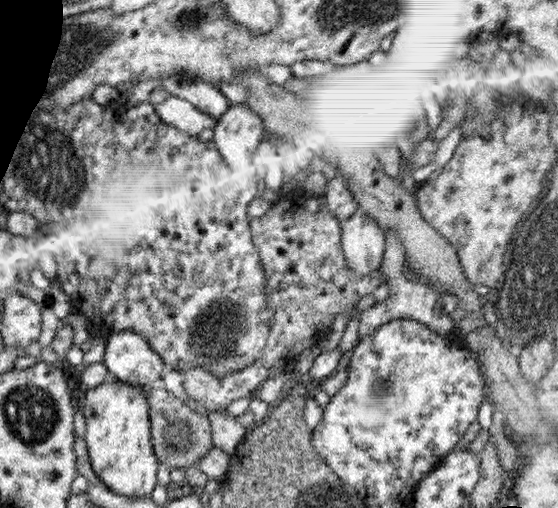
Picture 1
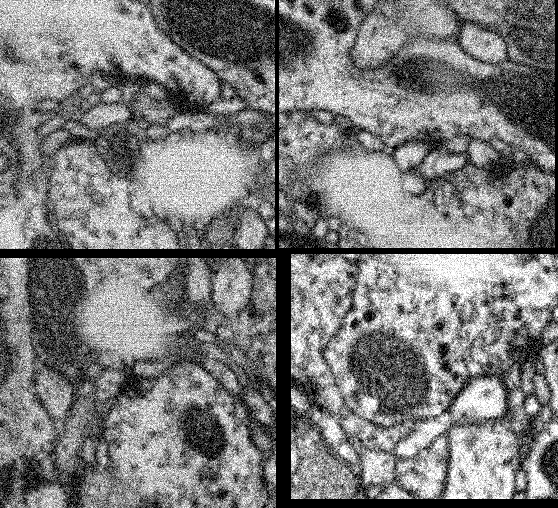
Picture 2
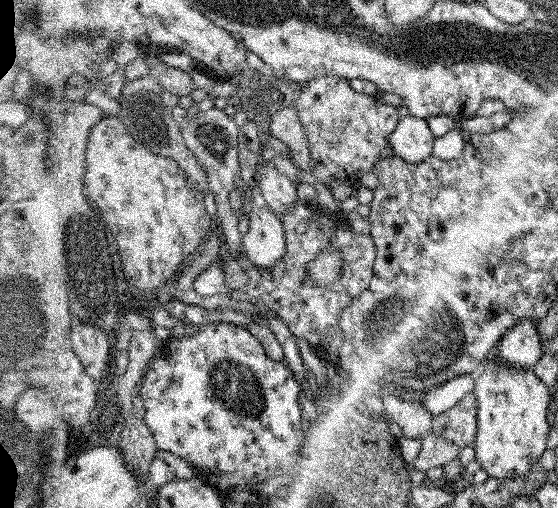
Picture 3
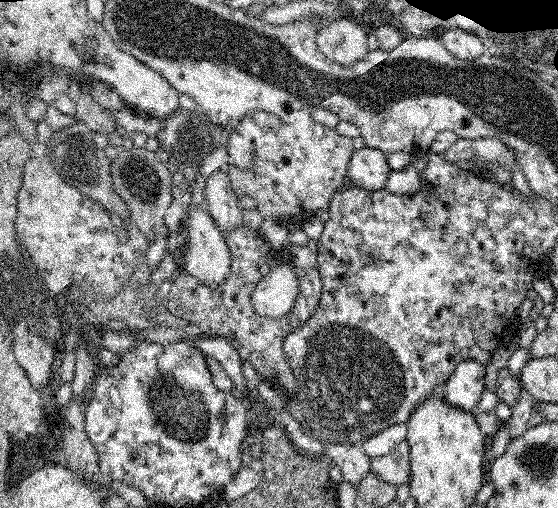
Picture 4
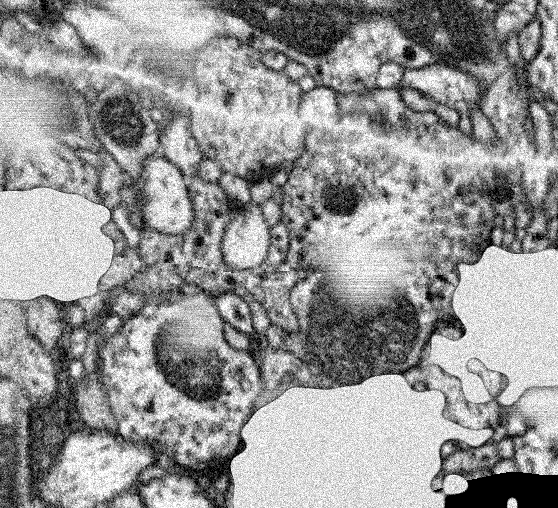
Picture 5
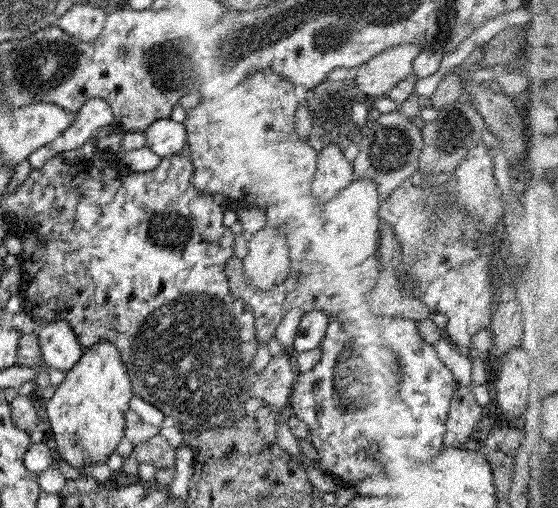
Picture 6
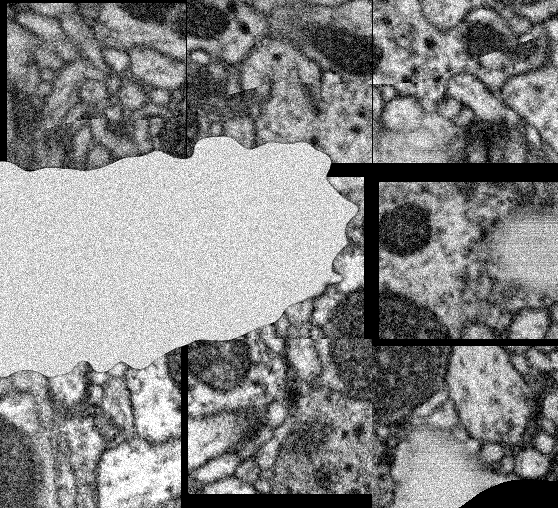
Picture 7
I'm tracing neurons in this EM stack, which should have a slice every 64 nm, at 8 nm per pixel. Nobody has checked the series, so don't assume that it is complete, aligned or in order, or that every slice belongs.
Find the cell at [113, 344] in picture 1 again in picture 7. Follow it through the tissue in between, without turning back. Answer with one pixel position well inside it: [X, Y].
[528, 332]

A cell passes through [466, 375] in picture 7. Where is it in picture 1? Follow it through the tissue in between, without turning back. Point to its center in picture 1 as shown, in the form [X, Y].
[117, 441]

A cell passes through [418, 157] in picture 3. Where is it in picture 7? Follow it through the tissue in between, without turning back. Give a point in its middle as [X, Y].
[403, 114]

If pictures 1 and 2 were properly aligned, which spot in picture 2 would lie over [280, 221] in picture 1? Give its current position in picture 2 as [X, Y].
[330, 261]

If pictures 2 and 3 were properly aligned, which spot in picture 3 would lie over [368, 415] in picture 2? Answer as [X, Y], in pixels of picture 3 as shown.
[397, 370]

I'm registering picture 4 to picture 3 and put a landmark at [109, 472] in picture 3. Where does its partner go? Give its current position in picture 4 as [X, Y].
[51, 494]

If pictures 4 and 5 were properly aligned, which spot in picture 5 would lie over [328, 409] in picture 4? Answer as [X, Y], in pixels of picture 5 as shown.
[343, 357]

